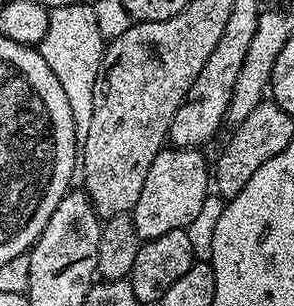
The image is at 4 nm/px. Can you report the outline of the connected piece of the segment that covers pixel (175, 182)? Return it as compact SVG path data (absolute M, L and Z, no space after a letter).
M189 146L164 148L159 151L153 164L149 164L145 188L141 188L141 196L130 212L140 239L165 236L165 232L174 230L186 230L187 225L196 219L213 182L209 162L203 159L203 153L202 149Z

